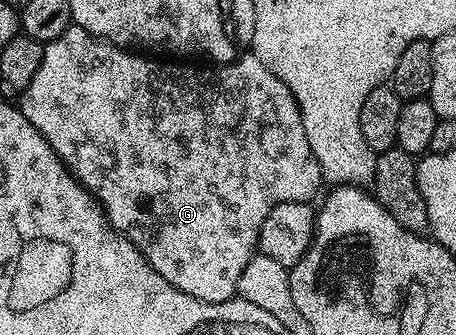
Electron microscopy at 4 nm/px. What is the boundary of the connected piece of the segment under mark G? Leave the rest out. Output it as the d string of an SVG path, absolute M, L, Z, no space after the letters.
M70 25L59 37L55 37L50 43L44 44L44 48L43 61L39 61L39 69L35 69L35 77L31 77L31 85L27 85L27 89L20 92L19 95L19 99L21 99L19 100L19 106L23 117L27 117L27 121L31 121L31 125L35 125L35 129L39 129L39 133L45 138L47 145L51 145L51 149L55 149L55 153L61 158L62 163L68 167L69 172L71 172L73 176L88 189L90 195L100 203L102 211L104 211L105 216L109 218L109 224L121 235L134 243L139 249L139 253L143 253L143 257L151 265L151 269L155 269L155 273L159 273L159 277L163 277L163 281L167 281L175 289L179 289L183 293L187 293L199 301L222 303L223 301L234 298L234 296L237 295L239 276L243 274L243 269L247 269L247 261L251 261L257 251L259 229L263 225L267 213L271 213L271 209L275 209L275 205L279 205L280 203L309 203L310 200L312 200L312 195L315 194L320 187L323 187L321 166L315 157L315 153L311 153L311 145L307 145L307 133L303 133L301 110L297 107L297 102L291 93L291 89L287 89L287 85L283 85L283 81L279 81L279 77L275 77L275 73L271 73L271 69L267 69L267 65L263 65L263 61L259 61L251 53L242 54L240 57L234 59L233 62L222 63L220 65L189 65L193 67L184 67L184 65L181 64L184 62L181 61L156 63L156 61L153 60L156 58L146 57L141 53L134 53L132 50L123 47L114 47L112 43L106 43L104 39L96 39L91 33L87 33L87 29L76 25Z

